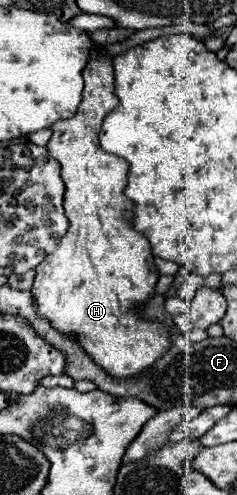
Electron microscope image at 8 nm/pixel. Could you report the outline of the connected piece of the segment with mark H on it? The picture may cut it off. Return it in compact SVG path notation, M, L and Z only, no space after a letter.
M98 46L96 50L90 52L88 64L86 64L82 76L84 76L86 88L84 88L84 92L82 92L82 102L80 102L80 108L78 108L76 116L72 116L72 120L60 120L60 124L52 124L52 128L50 128L50 130L52 130L52 138L50 138L48 144L46 144L50 156L56 158L56 160L60 162L60 166L62 166L62 180L64 180L64 184L66 184L66 192L64 192L64 212L66 212L66 218L68 218L70 226L68 226L64 238L60 240L60 244L56 246L56 250L54 250L50 256L46 256L40 266L36 266L36 280L34 280L34 286L32 286L32 294L34 294L34 300L36 300L38 316L48 318L50 324L52 324L54 328L58 328L60 332L64 332L64 334L74 334L76 340L78 340L78 344L90 354L90 358L92 358L98 366L102 366L102 368L104 368L108 374L112 374L112 376L122 376L122 378L124 378L124 376L136 376L136 374L140 374L142 370L146 370L148 366L152 366L160 356L166 354L166 350L170 348L170 340L168 340L168 330L166 330L162 324L144 322L144 320L136 314L136 310L134 310L134 304L136 304L136 302L146 302L146 298L148 298L150 294L154 294L156 282L158 282L158 272L156 272L156 266L154 266L154 256L152 256L152 252L150 252L150 242L148 242L148 238L144 238L142 232L136 232L136 230L128 224L128 218L132 216L132 204L130 204L130 200L124 196L124 188L126 188L126 182L128 182L128 164L126 164L124 160L120 160L118 156L106 154L106 152L100 148L100 144L98 144L98 134L100 134L100 130L102 130L102 118L104 118L112 108L116 108L116 104L118 104L118 98L114 96L112 56L106 54L106 50Z

